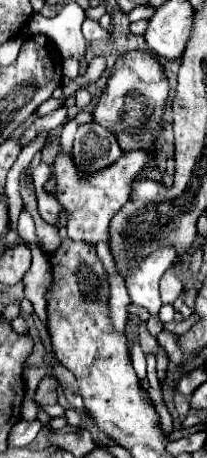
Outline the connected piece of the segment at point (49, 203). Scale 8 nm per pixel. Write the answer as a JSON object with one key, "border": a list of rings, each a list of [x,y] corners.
{"border":[[[43,189],[43,191],[37,191],[37,201],[39,201],[41,217],[47,223],[55,223],[59,219],[59,202],[56,197]]]}

